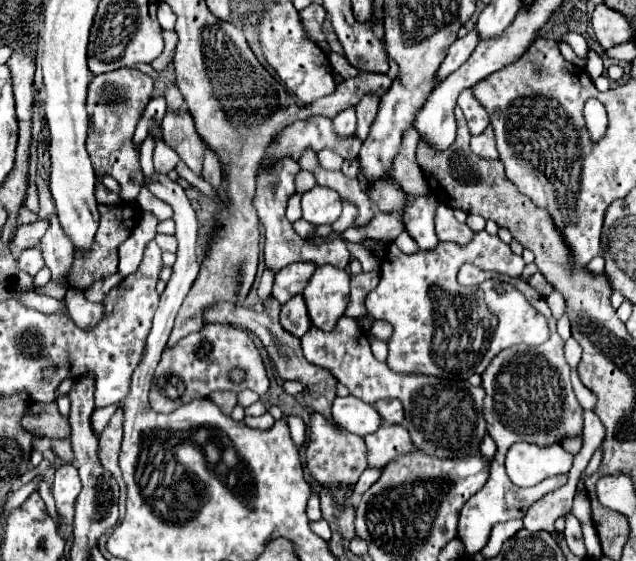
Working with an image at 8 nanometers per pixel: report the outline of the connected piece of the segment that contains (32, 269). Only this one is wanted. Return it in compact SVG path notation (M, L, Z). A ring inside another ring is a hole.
M30 248L30 250L24 250L18 258L18 266L28 272L30 276L36 276L36 272L44 266L44 258L42 258L42 250L38 248Z

